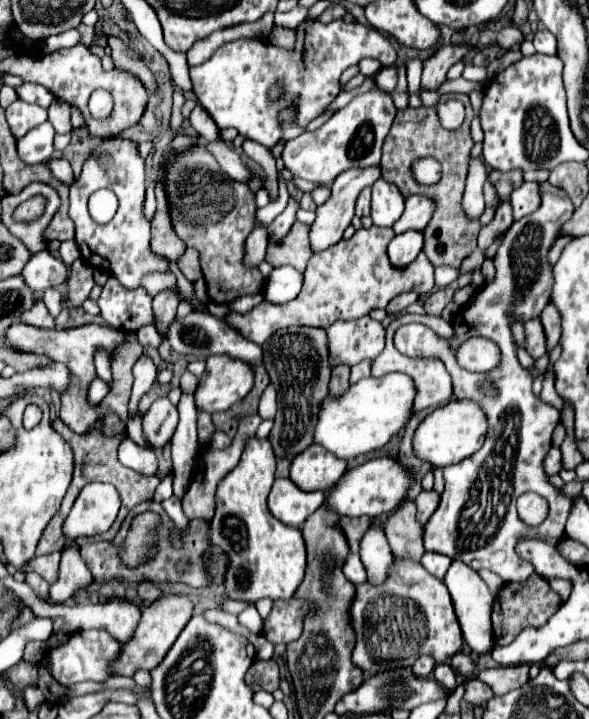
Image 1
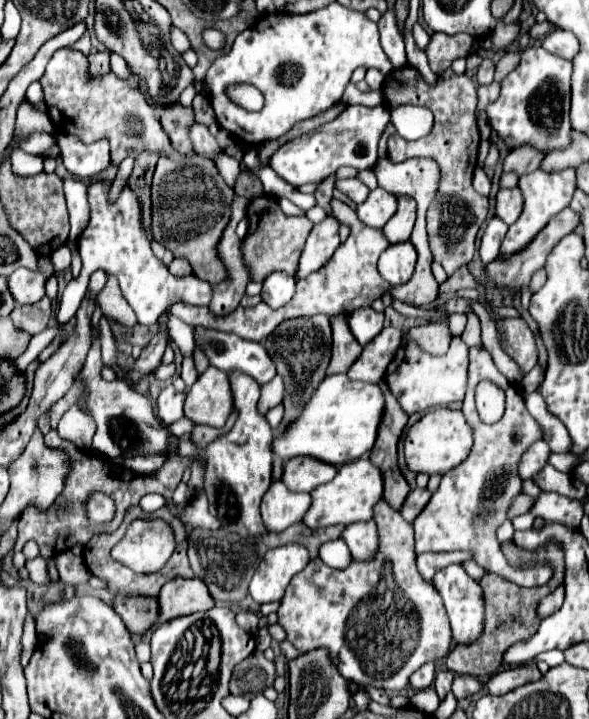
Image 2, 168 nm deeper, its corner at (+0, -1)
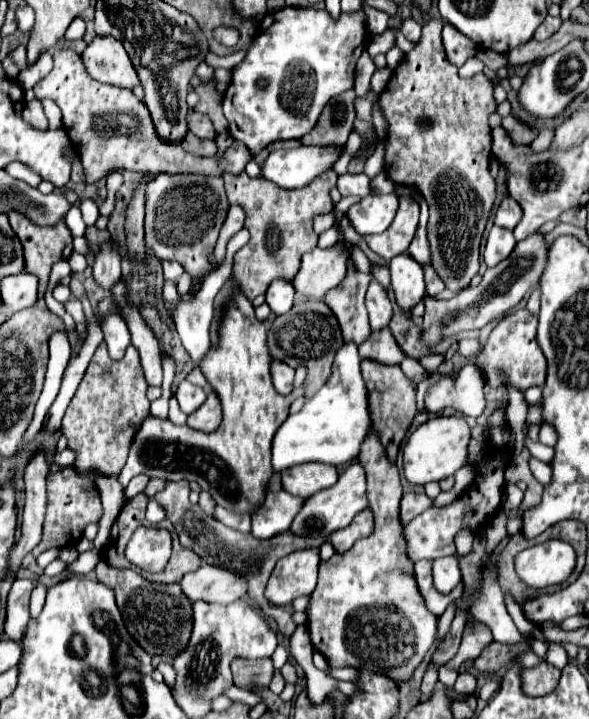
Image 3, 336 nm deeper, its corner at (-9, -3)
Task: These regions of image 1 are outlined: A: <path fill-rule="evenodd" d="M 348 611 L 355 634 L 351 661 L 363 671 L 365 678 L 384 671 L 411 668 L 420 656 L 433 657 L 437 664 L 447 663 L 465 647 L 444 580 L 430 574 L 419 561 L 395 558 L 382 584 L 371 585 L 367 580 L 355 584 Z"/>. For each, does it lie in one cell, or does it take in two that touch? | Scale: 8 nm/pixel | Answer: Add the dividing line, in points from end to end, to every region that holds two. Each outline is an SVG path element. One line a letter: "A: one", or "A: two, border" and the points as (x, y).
A: one

